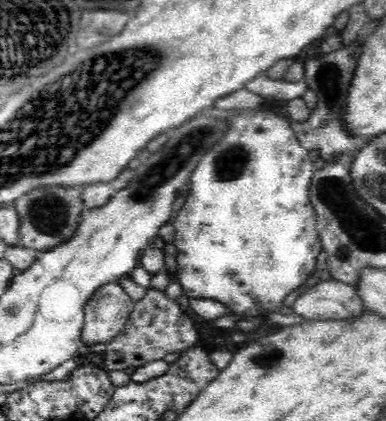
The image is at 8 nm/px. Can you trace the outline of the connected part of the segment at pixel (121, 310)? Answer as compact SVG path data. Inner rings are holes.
M119 282L99 287L84 307L83 345L109 344L127 325L133 307Z

